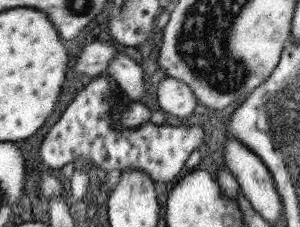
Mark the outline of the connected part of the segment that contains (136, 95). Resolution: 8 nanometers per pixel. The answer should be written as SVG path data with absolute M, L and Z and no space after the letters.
M127 55L115 57L115 61L106 67L105 74L123 89L131 101L138 101L147 91L147 79L144 80L145 72L141 64Z

